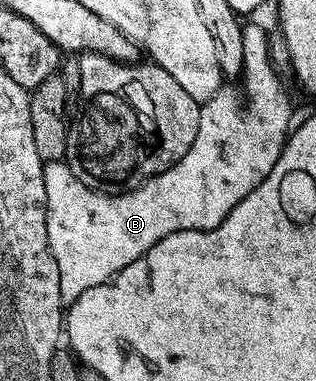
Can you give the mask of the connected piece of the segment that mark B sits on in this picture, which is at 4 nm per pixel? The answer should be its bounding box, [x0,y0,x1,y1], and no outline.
[43,24,292,306]

